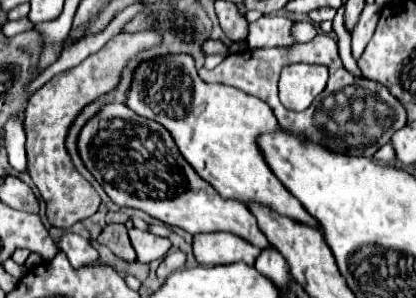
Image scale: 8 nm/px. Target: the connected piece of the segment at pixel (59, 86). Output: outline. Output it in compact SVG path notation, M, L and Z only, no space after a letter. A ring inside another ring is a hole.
M141 31L135 35L127 35L127 33L115 35L101 51L89 55L77 67L55 75L49 83L45 83L41 89L37 89L29 97L25 107L27 171L47 203L47 217L53 227L69 229L73 223L91 217L101 203L95 189L77 173L65 149L65 137L67 137L69 125L87 103L95 101L99 95L117 87L121 69L133 55L137 55L139 51L147 47L155 47L159 41L161 37L157 31Z

